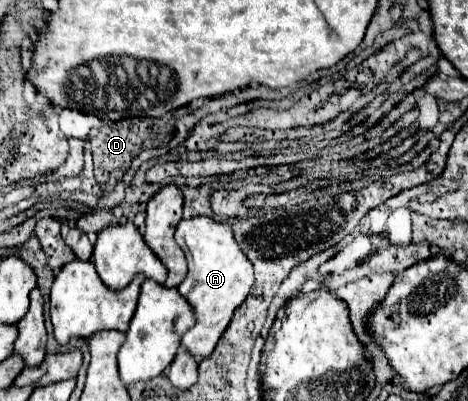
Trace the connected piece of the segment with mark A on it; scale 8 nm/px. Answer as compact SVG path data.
M197 215L183 219L175 231L175 239L189 261L189 273L177 289L191 303L197 315L197 323L183 335L181 347L201 361L213 353L219 337L231 323L235 309L247 299L253 287L253 265L235 243L231 227L217 223L211 217Z

